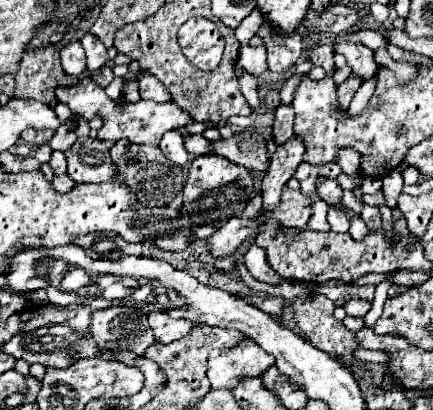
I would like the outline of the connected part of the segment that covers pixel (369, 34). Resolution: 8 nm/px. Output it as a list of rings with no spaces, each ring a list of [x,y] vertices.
[[[364,29],[355,34],[344,34],[336,36],[331,39],[332,42],[335,44],[339,44],[345,41],[352,41],[352,42],[360,42],[373,51],[377,50],[378,48],[386,47],[388,45],[385,37],[380,34],[378,31],[371,30],[371,29]]]

